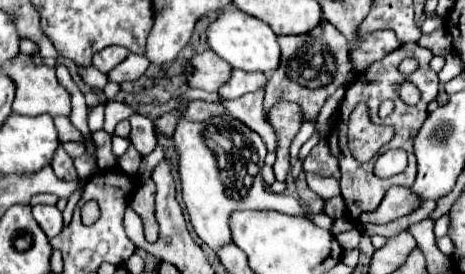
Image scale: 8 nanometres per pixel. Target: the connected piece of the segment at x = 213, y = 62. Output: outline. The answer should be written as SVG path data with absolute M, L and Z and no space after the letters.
M205 50L189 60L187 82L191 88L217 92L223 86L223 82L231 78L231 70L233 68L223 58L219 58L213 50Z

